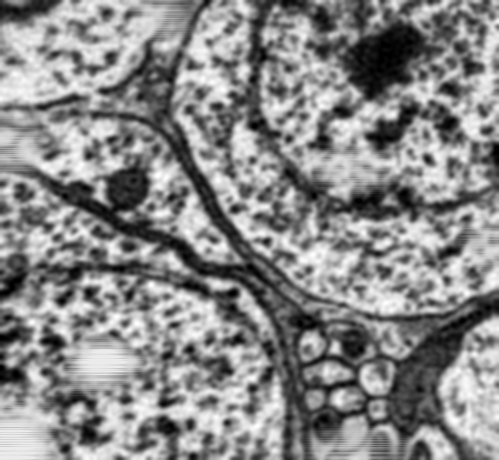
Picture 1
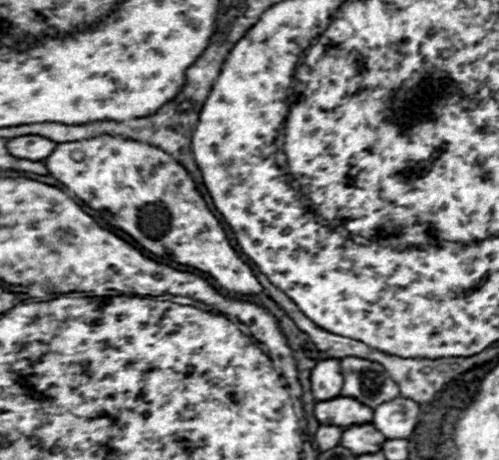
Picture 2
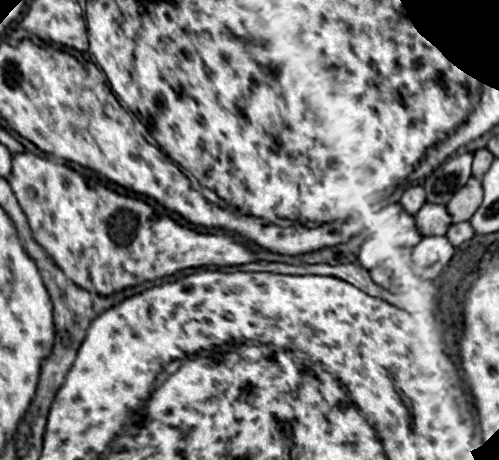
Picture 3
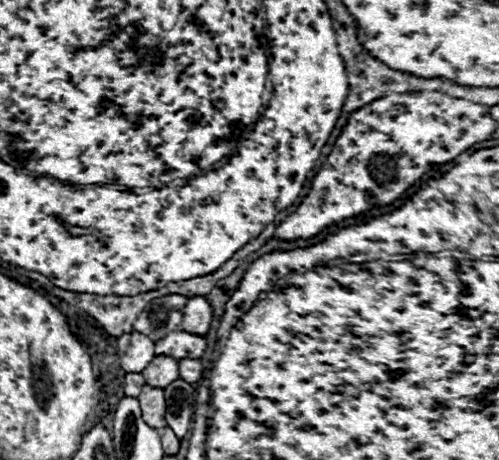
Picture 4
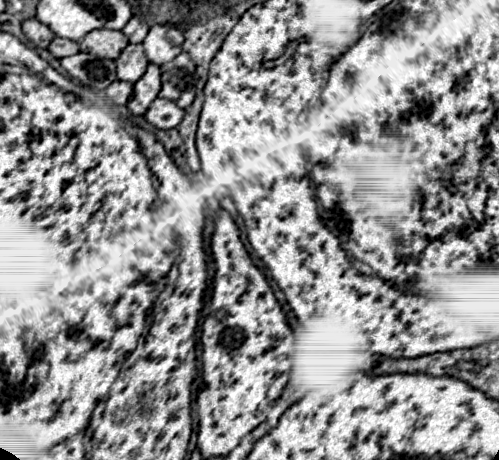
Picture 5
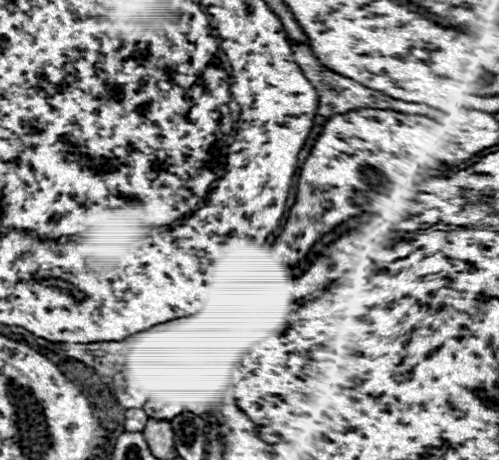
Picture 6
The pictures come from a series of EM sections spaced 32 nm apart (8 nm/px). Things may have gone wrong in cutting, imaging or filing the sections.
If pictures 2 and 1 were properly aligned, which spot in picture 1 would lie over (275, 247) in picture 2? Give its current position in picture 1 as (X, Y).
(255, 214)

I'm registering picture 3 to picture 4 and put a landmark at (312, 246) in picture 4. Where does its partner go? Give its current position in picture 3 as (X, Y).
(229, 231)

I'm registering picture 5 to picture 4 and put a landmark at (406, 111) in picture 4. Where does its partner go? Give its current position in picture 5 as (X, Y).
(264, 384)

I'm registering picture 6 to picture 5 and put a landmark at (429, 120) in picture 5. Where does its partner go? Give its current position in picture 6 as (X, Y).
(79, 136)

